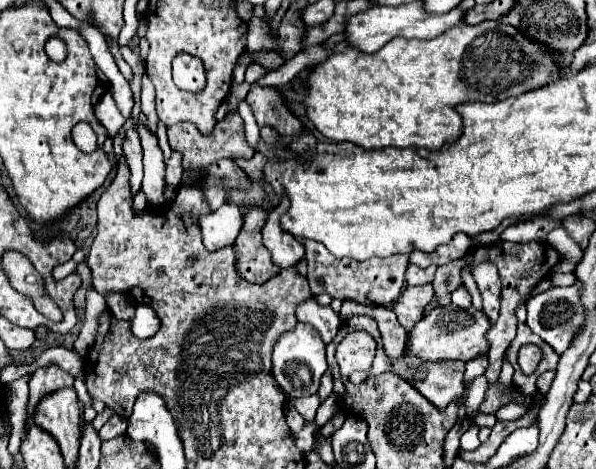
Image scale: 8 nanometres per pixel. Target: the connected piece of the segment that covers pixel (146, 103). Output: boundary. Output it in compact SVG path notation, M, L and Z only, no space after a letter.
M147 74L141 76L141 110L149 120L149 128L155 134L157 132L157 112L155 112L155 90Z

